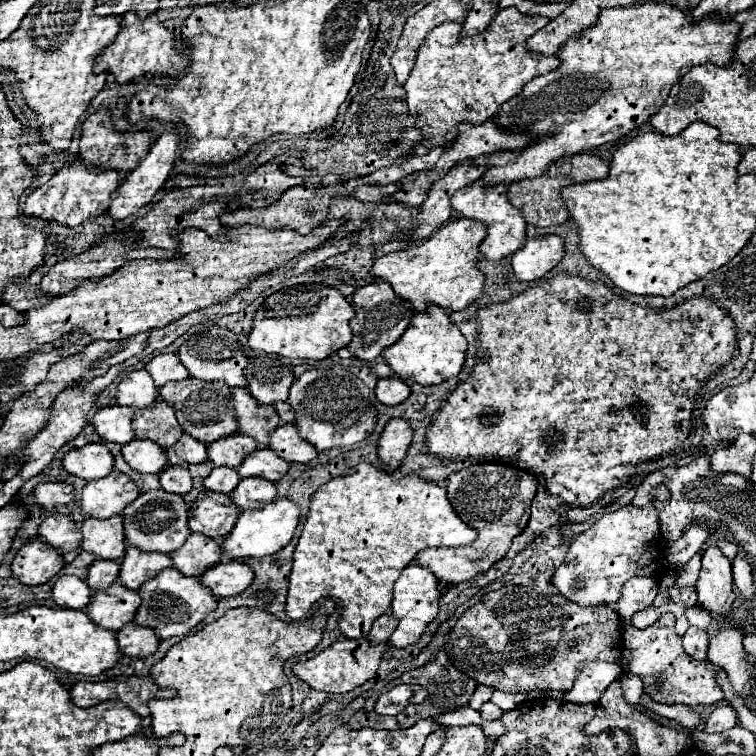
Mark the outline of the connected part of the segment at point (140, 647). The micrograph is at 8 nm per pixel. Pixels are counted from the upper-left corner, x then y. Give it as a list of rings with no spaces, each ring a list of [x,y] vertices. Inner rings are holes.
[[[129,622],[117,632],[117,644],[119,644],[121,654],[133,656],[133,658],[143,658],[157,650],[159,638],[153,634],[151,628]]]

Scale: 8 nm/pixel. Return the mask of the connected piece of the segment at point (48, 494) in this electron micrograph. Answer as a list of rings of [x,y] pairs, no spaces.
[[[43,482],[33,490],[33,498],[41,508],[53,508],[73,502],[73,486],[65,482]]]

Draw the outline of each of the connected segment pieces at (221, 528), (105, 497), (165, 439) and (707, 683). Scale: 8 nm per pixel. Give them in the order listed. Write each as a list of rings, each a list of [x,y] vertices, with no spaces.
[[[203,490],[195,502],[195,508],[189,516],[189,530],[205,534],[209,538],[221,538],[229,528],[233,528],[233,520],[237,518],[239,508],[233,506],[227,494],[217,494]]]
[[[111,470],[101,480],[91,480],[83,486],[79,508],[91,518],[109,518],[121,512],[125,504],[133,502],[141,490],[137,484],[123,472]]]
[[[157,400],[147,408],[137,408],[133,416],[133,430],[135,438],[149,438],[161,448],[173,446],[183,434],[173,408],[169,408],[165,400]]]
[[[663,614],[653,626],[639,630],[627,628],[625,630],[625,646],[633,650],[629,672],[637,674],[643,680],[645,692],[651,694],[655,702],[661,704],[715,704],[723,700],[723,690],[715,680],[717,666],[709,660],[695,660],[685,652],[682,637],[675,632],[675,616]]]

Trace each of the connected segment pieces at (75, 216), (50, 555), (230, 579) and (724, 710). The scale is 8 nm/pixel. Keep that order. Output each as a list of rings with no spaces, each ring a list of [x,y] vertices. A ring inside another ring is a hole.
[[[75,160],[61,170],[57,170],[49,182],[35,188],[27,200],[25,200],[25,214],[39,216],[45,220],[57,220],[65,226],[77,226],[83,220],[91,216],[99,216],[109,208],[111,192],[119,184],[119,172],[117,170],[95,170],[87,168],[81,160]]]
[[[33,538],[23,544],[11,562],[13,578],[21,584],[45,584],[63,568],[63,556],[53,546]]]
[[[227,562],[227,564],[213,564],[205,568],[199,576],[201,584],[207,586],[215,598],[235,596],[245,590],[253,580],[253,570],[241,562]]]
[[[723,700],[707,718],[705,722],[705,732],[721,732],[721,730],[729,730],[737,724],[737,716],[735,710],[731,708],[729,700]]]

